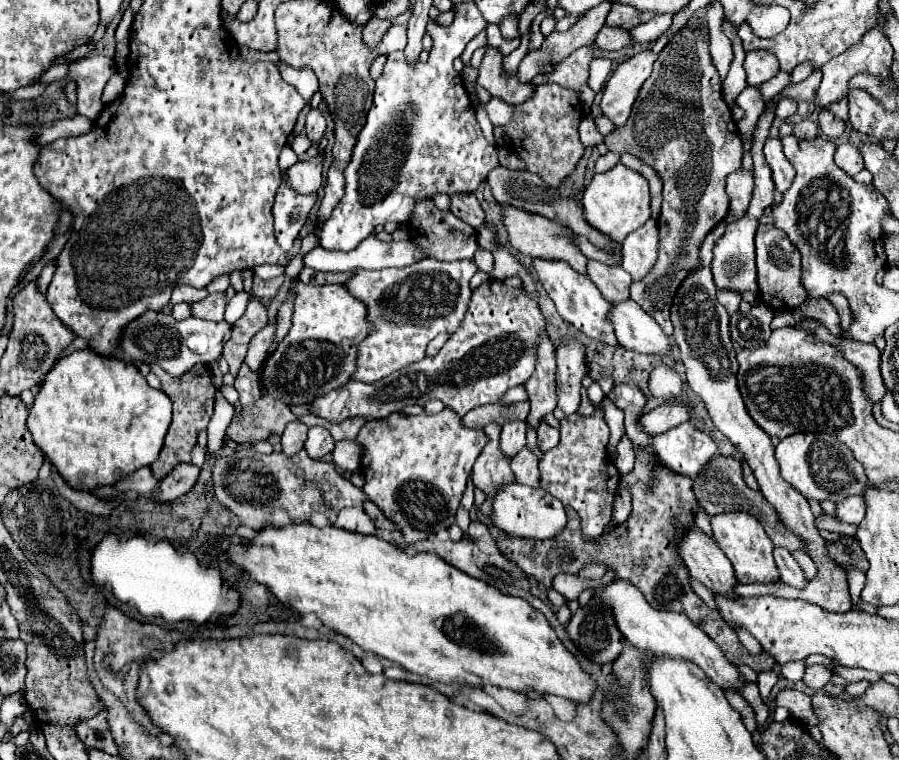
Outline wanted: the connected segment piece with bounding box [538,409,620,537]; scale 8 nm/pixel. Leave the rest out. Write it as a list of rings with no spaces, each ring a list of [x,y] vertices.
[[[600,409],[596,411],[596,415],[584,417],[578,423],[562,419],[560,421],[560,443],[552,451],[546,451],[542,461],[538,463],[538,467],[540,467],[540,483],[542,483],[540,487],[544,491],[548,491],[552,497],[564,497],[562,499],[564,505],[568,505],[568,507],[578,511],[578,515],[582,519],[582,531],[586,533],[586,537],[600,535],[604,531],[604,527],[612,521],[612,503],[614,503],[614,497],[616,497],[616,491],[618,491],[620,473],[618,473],[614,461],[608,459],[608,453],[606,453],[608,439],[610,439],[610,429],[608,429]]]

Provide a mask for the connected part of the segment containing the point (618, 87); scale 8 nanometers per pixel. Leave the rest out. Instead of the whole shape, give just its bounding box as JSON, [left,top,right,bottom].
[600,51,658,127]

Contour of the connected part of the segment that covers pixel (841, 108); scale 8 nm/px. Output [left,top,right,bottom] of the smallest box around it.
[829,97,849,122]

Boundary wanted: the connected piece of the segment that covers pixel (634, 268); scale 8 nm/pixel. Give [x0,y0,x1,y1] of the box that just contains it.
[622,219,660,281]

